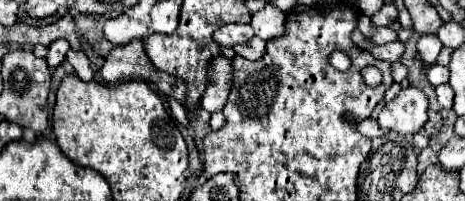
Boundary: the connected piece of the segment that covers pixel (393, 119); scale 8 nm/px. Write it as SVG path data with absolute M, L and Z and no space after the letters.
M401 89L379 113L379 127L401 135L417 133L427 121L427 97L421 89Z

